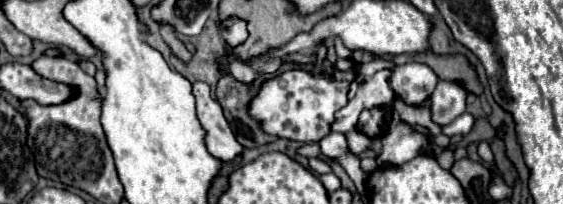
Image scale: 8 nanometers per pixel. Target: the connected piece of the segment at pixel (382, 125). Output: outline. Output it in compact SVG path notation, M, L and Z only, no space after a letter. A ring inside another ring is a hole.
M373 107L373 109L363 109L357 121L357 131L367 135L369 139L381 137L387 131L387 121L385 121L385 107Z

